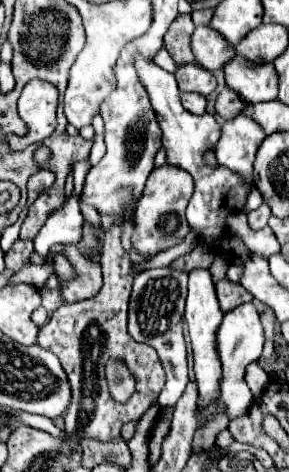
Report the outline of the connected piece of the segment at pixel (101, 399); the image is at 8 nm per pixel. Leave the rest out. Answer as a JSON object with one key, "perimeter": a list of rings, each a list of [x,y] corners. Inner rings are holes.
{"perimeter":[[[114,221],[110,231],[104,233],[102,241],[102,271],[104,271],[104,287],[94,299],[66,303],[54,311],[50,321],[38,331],[36,343],[42,349],[52,351],[70,381],[72,387],[72,403],[64,415],[66,419],[66,435],[72,441],[72,447],[78,447],[78,439],[92,437],[100,441],[120,439],[120,429],[124,423],[140,419],[144,411],[158,399],[166,377],[160,365],[158,353],[152,351],[150,345],[136,343],[126,331],[126,311],[132,279],[138,275],[134,271],[135,264],[126,255],[121,245],[122,221]],[[108,359],[124,361],[136,379],[136,393],[126,403],[116,403],[110,397],[104,367]]]}

